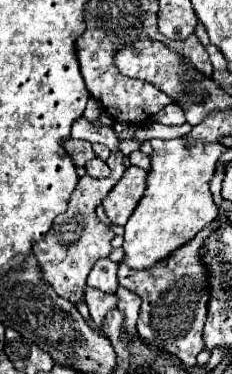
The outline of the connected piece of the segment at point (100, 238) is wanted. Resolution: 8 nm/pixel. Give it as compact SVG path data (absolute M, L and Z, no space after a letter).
M86 117L78 119L74 125L72 125L72 137L76 139L86 139L90 143L104 143L104 145L110 145L112 149L112 155L110 155L110 169L112 173L104 179L92 179L92 177L80 177L74 193L72 193L72 199L68 203L68 209L58 215L52 223L52 229L48 231L48 235L34 245L34 257L38 259L38 265L42 269L42 275L44 279L54 287L54 291L68 299L70 303L78 305L84 301L84 289L86 289L86 275L88 271L92 269L92 265L100 259L100 257L108 257L110 251L112 251L112 237L114 233L110 231L110 227L106 227L98 217L96 217L96 205L108 195L108 191L114 187L114 183L122 177L122 173L126 171L124 167L124 155L120 153L118 145L120 145L120 139L114 135L114 131L110 127L96 127L92 125Z

